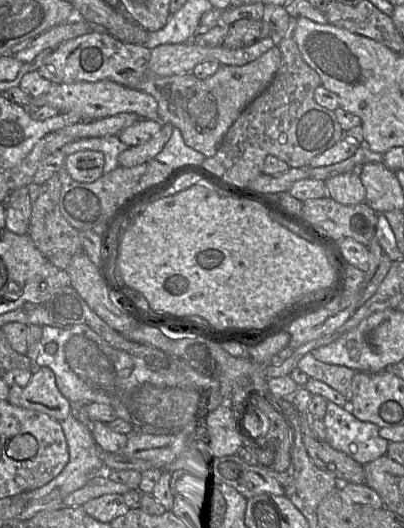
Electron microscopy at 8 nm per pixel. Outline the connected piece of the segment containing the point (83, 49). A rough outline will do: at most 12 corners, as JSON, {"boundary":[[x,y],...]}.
{"boundary":[[104,30],[67,40],[37,72],[53,84],[145,92],[158,119],[214,156],[272,82],[275,46],[201,80],[160,77],[151,50]]}

